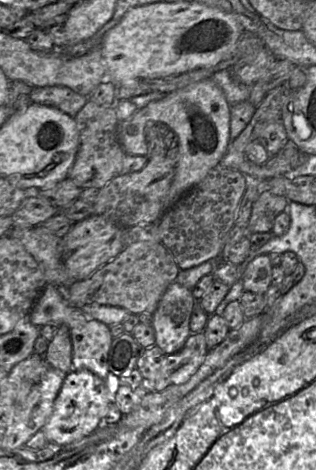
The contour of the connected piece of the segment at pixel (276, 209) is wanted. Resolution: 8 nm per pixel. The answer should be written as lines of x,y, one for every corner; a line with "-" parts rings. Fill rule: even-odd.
270,191
260,193
252,206
247,224
248,232
271,232
276,216
285,210
288,202
285,197
273,194

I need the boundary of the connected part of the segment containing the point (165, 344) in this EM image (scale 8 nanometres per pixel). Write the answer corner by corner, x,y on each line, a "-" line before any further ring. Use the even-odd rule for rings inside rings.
174,281
153,313
155,345
166,355
180,351
192,334
189,323
195,301
192,290

